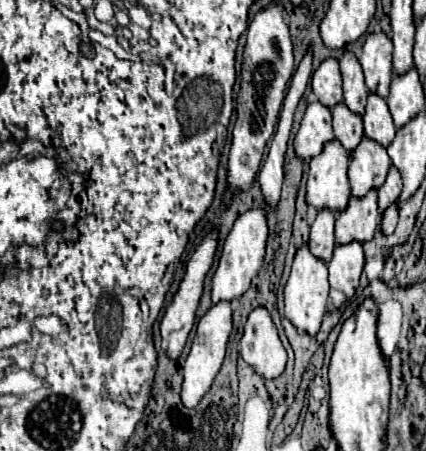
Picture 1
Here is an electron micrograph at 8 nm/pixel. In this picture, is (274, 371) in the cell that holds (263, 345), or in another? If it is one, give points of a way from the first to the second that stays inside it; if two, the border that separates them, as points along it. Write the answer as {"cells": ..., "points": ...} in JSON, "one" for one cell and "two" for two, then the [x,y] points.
{"cells":"one","points":[[270,358]]}

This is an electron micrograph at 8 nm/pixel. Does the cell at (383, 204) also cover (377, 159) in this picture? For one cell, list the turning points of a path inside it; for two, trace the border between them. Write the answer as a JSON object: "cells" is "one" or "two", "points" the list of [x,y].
{"cells":"two","points":[[377,190],[380,187],[382,187],[382,185],[386,182],[391,166]]}

